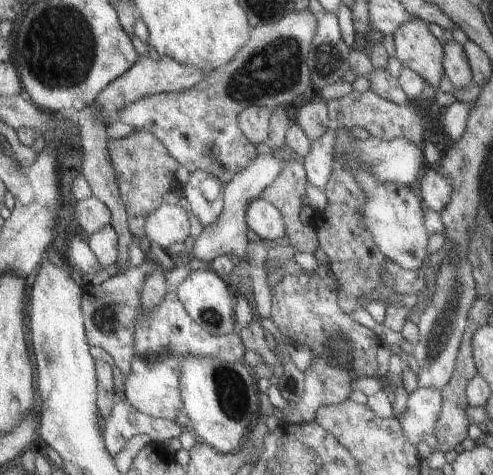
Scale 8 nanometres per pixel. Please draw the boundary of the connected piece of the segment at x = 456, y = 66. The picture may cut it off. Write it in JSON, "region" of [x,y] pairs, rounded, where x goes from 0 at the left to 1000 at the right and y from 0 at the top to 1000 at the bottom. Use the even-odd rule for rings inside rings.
{"region":[[[933,91],[901,93],[901,156],[923,192],[947,187],[957,175],[957,149]]]}

